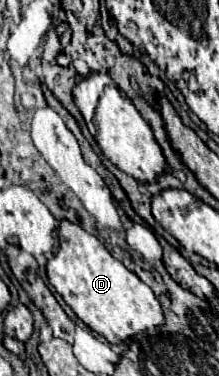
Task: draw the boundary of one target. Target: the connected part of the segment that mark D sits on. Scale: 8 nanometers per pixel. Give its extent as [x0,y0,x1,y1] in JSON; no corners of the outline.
[47,221,165,343]

